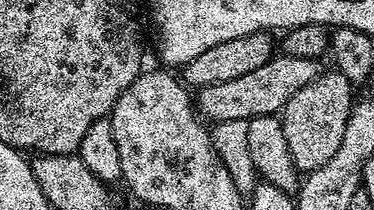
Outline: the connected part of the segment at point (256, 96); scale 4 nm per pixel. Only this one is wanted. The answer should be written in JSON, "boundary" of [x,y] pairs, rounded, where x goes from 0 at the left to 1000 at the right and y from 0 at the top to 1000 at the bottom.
{"boundary":[[[762,262],[725,271],[706,319],[684,319],[684,338],[663,338],[663,357],[642,357],[642,376],[610,376],[610,395],[545,405],[524,443],[524,519],[553,581],[666,576],[674,557],[741,543],[765,514],[770,471],[802,433],[802,414],[824,414],[850,371],[856,310],[834,276],[786,276]]]}

